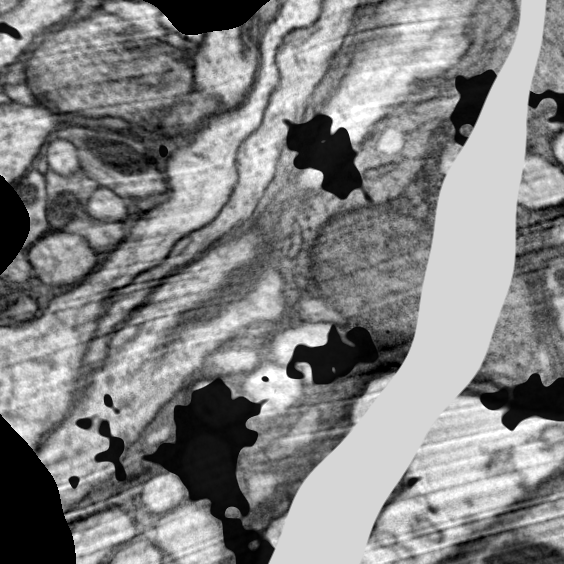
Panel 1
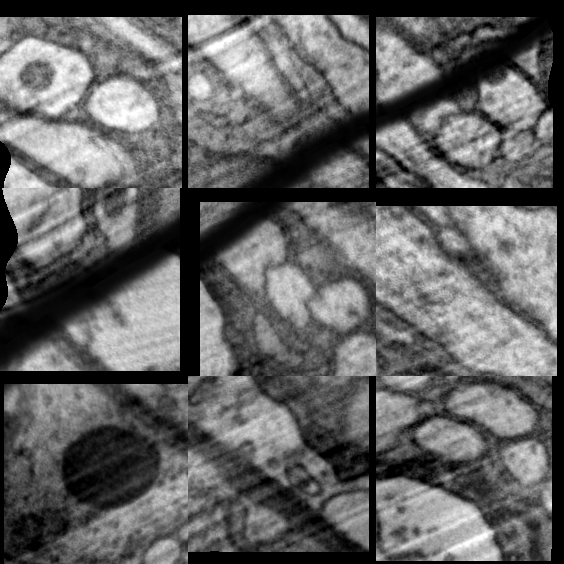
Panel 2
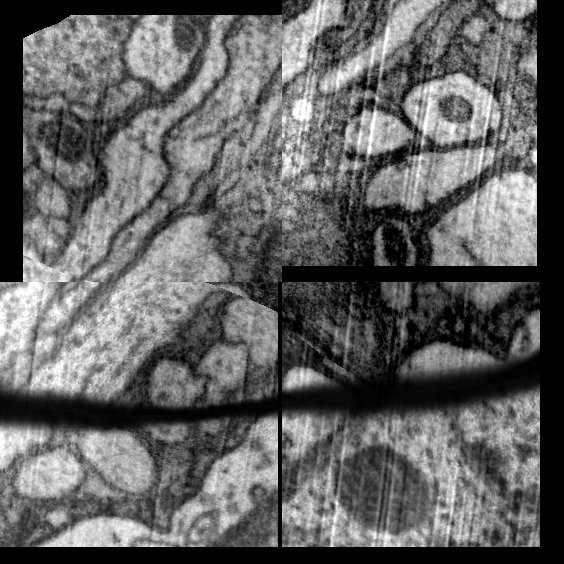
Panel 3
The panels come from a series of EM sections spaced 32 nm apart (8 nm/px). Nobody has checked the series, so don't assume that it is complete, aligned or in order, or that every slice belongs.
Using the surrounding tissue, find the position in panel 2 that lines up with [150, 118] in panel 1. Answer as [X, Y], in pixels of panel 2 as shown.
[452, 24]

